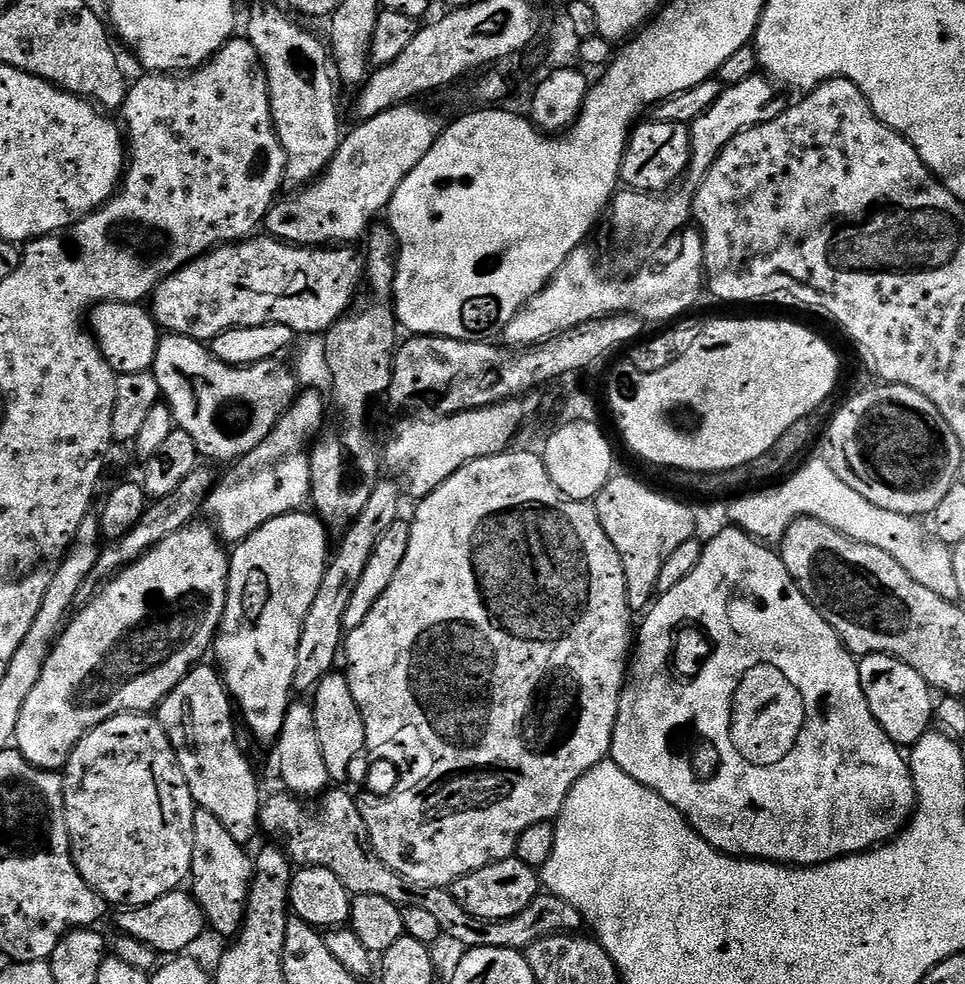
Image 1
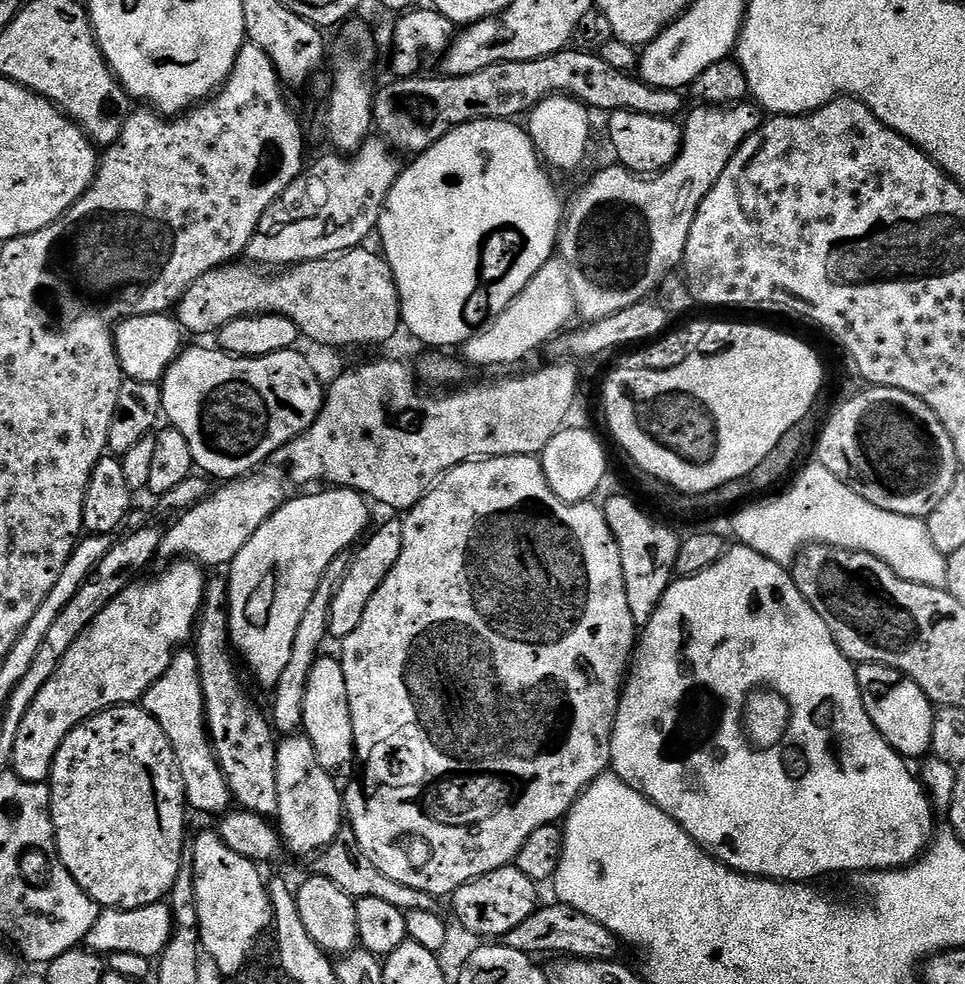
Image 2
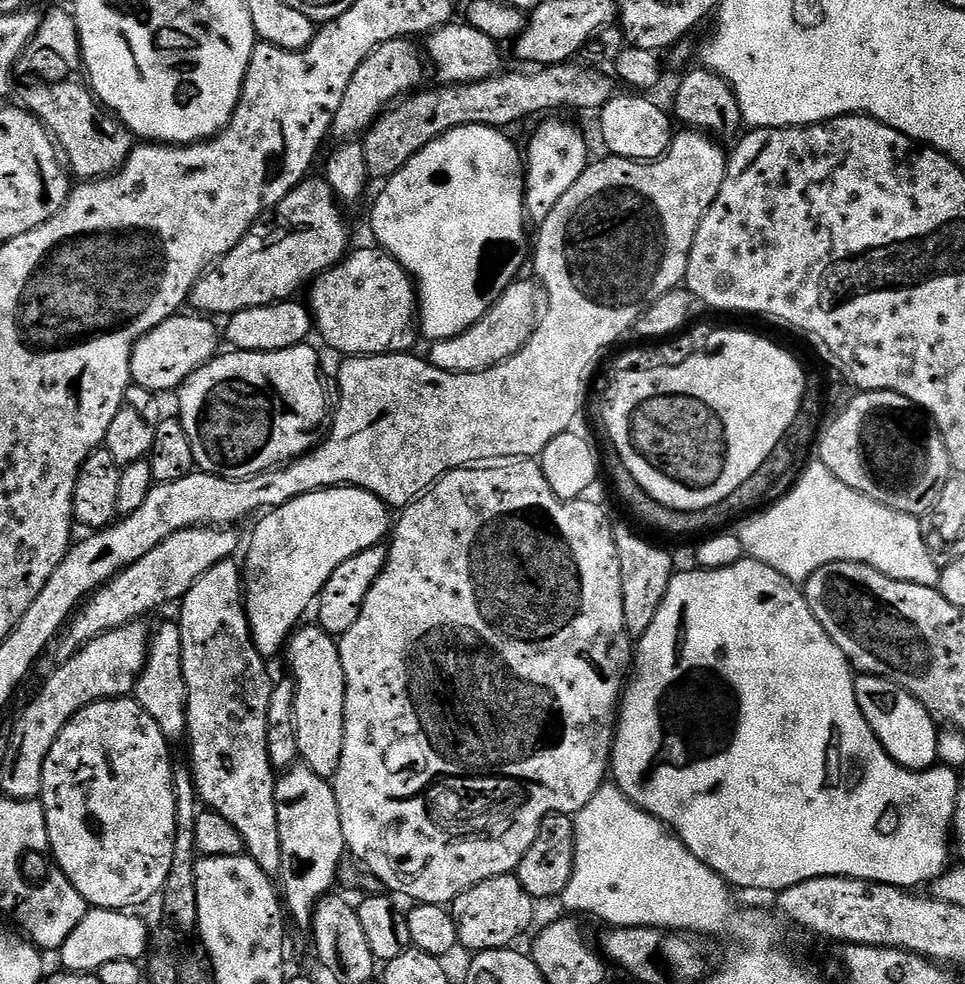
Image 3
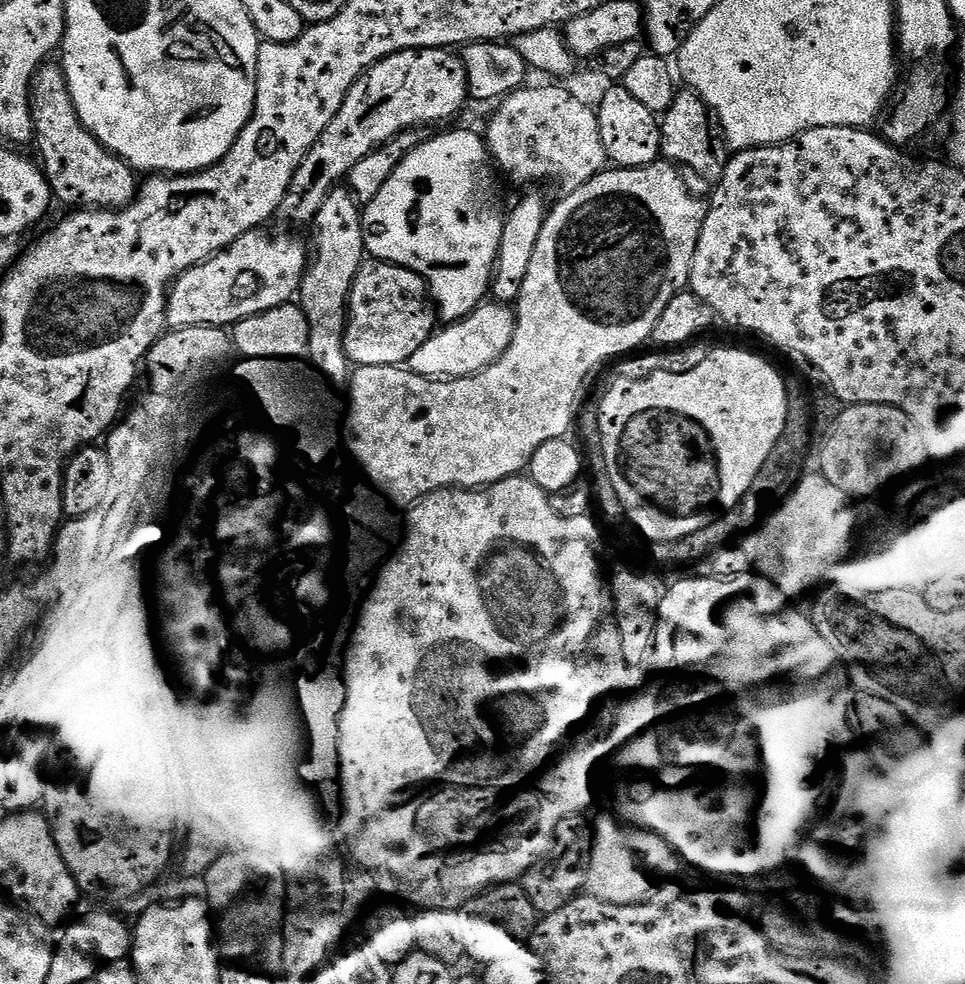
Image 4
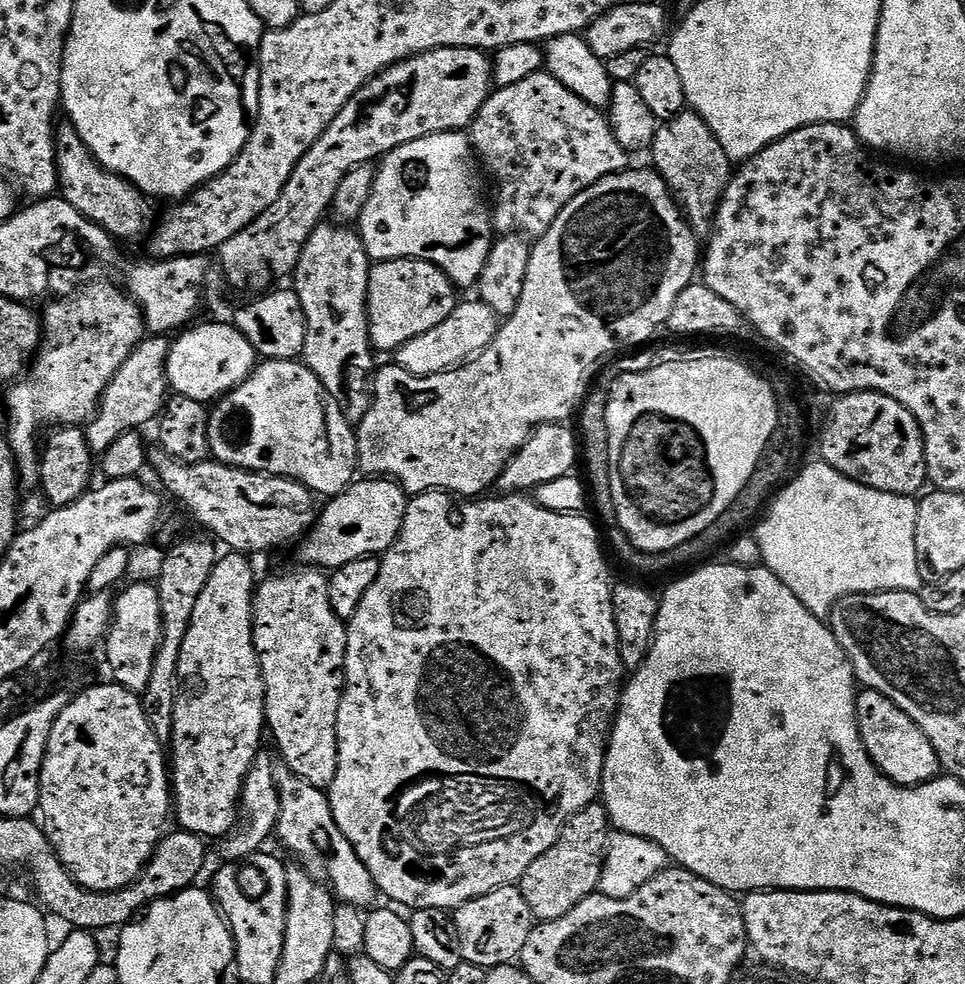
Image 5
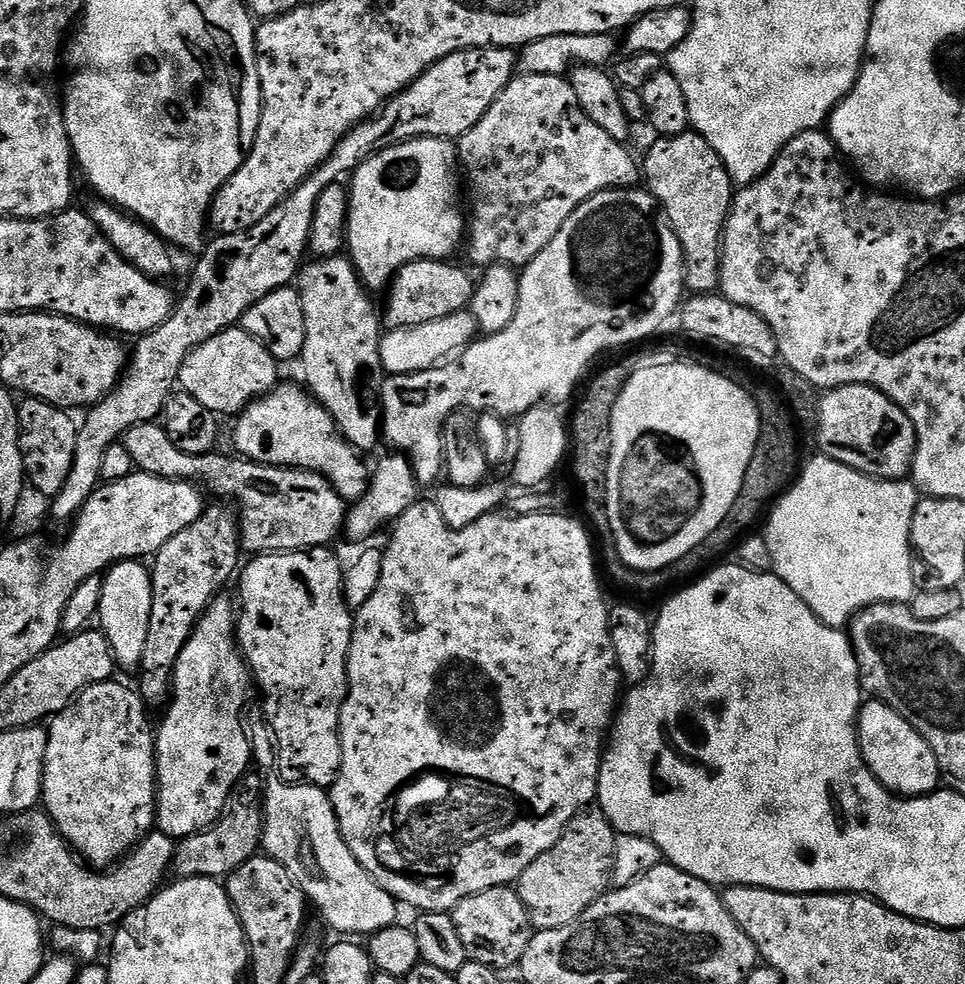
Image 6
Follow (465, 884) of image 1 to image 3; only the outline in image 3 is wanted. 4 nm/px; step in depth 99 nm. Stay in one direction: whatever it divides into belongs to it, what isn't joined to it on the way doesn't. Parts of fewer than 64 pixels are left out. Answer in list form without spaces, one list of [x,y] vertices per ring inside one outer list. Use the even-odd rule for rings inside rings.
[[[514,874],[495,876],[486,882],[478,882],[478,886],[470,886],[470,890],[458,894],[458,898],[454,898],[450,905],[459,947],[469,948],[469,953],[475,954],[515,945],[515,940],[532,924],[532,907],[534,907],[532,896],[526,894],[526,890],[522,890],[522,882],[518,882]]]

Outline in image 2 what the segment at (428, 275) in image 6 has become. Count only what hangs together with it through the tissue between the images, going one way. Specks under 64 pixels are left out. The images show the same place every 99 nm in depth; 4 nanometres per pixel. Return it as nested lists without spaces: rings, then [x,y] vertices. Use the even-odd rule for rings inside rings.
[[[368,246],[359,248],[351,248],[348,252],[342,252],[339,256],[328,256],[325,260],[311,260],[310,262],[302,262],[301,264],[291,265],[287,270],[277,271],[272,276],[263,276],[259,267],[253,266],[248,262],[233,262],[224,265],[223,268],[215,268],[206,274],[202,274],[202,278],[198,278],[186,290],[186,294],[180,300],[180,303],[175,305],[174,316],[179,320],[181,329],[185,333],[197,332],[198,335],[204,336],[207,332],[212,334],[219,333],[222,326],[226,326],[226,322],[237,320],[243,316],[286,316],[294,321],[300,328],[300,335],[306,341],[313,340],[316,344],[325,344],[328,348],[348,348],[351,344],[384,344],[387,340],[392,340],[396,336],[396,331],[401,331],[402,321],[400,318],[400,295],[398,294],[398,286],[396,279],[392,273],[392,268],[388,265],[387,259],[379,251],[371,252]]]

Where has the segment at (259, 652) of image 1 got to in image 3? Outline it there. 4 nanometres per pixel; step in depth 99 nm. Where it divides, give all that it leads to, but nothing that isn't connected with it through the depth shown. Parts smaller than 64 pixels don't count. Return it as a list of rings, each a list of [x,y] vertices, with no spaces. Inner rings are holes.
[[[345,486],[302,494],[259,517],[260,525],[252,532],[252,541],[248,544],[248,561],[243,561],[242,575],[244,609],[248,612],[252,640],[264,657],[273,658],[279,652],[281,655],[292,633],[303,621],[300,619],[317,603],[322,586],[326,586],[326,578],[330,578],[330,574],[334,574],[334,570],[342,566],[346,558],[354,558],[354,554],[381,543],[389,535],[388,512],[389,505],[374,493]]]

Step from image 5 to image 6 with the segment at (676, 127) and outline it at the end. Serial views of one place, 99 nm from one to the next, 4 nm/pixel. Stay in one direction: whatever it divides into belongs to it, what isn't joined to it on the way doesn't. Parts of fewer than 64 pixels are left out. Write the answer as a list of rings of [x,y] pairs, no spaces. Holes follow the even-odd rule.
[[[689,130],[678,134],[677,136],[662,136],[653,139],[652,149],[645,154],[644,160],[642,156],[642,176],[646,183],[647,191],[651,192],[652,197],[660,203],[660,209],[664,211],[664,217],[671,224],[674,234],[678,238],[678,242],[682,246],[682,254],[684,255],[684,286],[689,293],[697,296],[706,296],[715,293],[720,286],[720,250],[724,247],[724,227],[728,221],[728,215],[732,209],[732,198],[734,195],[734,185],[730,174],[726,170],[726,166],[722,162],[722,158],[718,158],[718,154],[714,154],[714,146],[710,146],[710,142],[706,142],[706,138],[702,138],[694,130]]]

